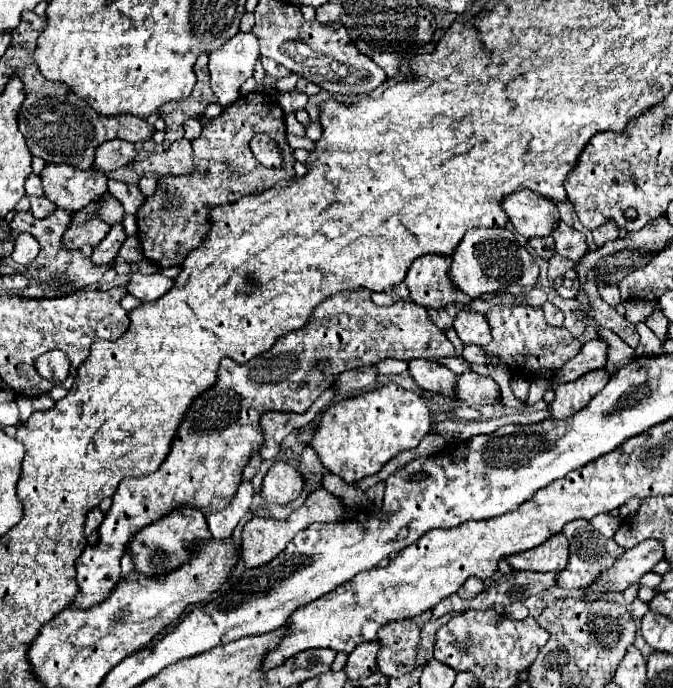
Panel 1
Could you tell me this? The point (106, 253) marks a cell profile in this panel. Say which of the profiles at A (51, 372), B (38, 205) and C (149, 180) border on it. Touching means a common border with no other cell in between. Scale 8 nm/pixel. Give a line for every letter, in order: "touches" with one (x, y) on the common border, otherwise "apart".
A: apart
B: apart
C: apart

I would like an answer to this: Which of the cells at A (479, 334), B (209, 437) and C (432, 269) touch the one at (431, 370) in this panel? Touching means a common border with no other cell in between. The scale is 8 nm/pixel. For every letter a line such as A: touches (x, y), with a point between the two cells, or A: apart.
A: apart
B: touches (422, 358)
C: apart

